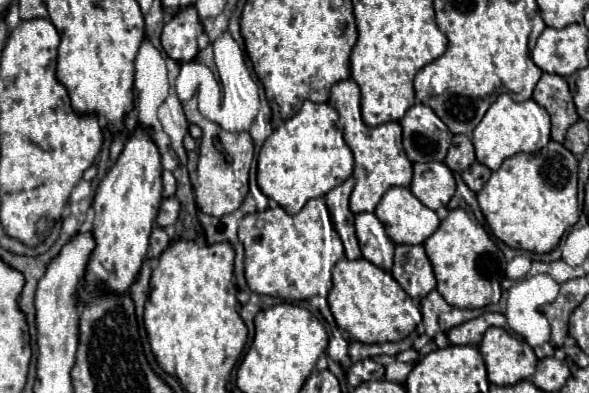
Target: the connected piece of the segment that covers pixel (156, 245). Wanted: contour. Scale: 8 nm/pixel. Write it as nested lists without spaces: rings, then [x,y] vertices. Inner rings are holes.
[[[154,226],[152,234],[150,234],[150,252],[154,254],[154,258],[158,258],[158,256],[162,254],[162,250],[164,250],[168,244],[170,244],[170,242],[168,242],[166,232],[164,232],[162,228]]]

